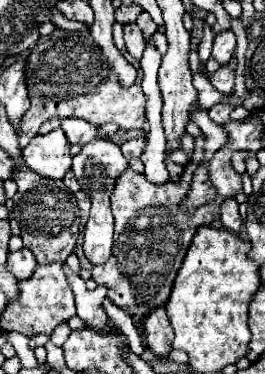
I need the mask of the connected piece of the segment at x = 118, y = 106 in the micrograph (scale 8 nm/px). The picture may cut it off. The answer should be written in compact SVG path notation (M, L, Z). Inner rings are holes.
M56 29L56 35L48 37L46 41L38 43L30 57L28 57L28 91L32 105L27 113L22 117L18 133L20 149L24 149L31 139L33 139L44 121L58 117L80 117L92 125L104 125L104 123L114 123L120 129L142 129L146 121L146 95L142 93L140 83L134 83L132 87L122 87L116 73L110 69L108 61L104 59L102 51L94 43L88 31L62 31Z

